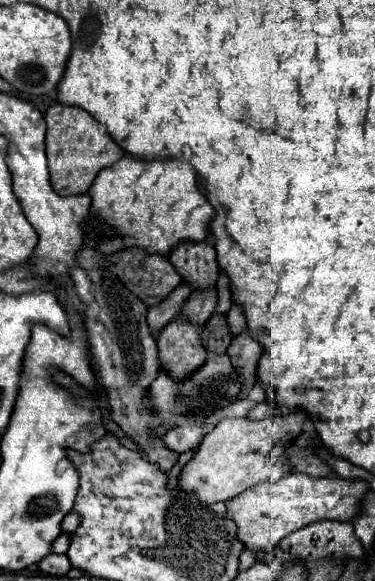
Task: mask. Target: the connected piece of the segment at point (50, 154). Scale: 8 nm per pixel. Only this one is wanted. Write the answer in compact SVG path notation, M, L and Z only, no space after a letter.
M54 101L46 111L46 125L48 125L48 133L46 133L48 169L50 169L52 185L60 195L86 193L100 169L124 157L120 145L116 145L116 141L106 133L106 127L80 107Z

